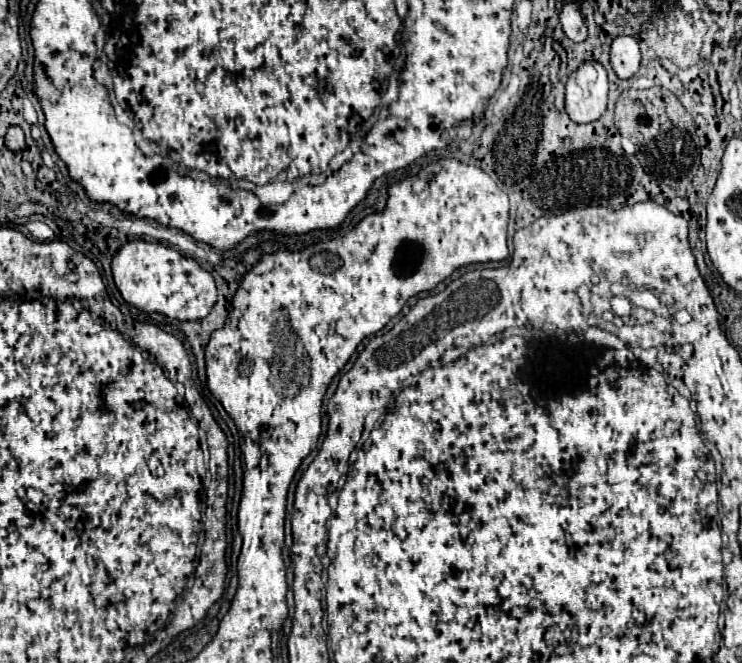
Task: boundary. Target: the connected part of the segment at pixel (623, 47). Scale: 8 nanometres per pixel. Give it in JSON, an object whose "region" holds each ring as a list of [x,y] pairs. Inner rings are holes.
{"region":[[[621,35],[611,43],[611,67],[619,79],[629,79],[639,71],[641,51],[635,37]]]}

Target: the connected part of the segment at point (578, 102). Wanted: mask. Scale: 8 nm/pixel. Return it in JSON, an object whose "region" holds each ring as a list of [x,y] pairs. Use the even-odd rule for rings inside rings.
{"region":[[[585,61],[567,79],[565,109],[575,123],[597,121],[607,109],[607,71],[597,61]]]}

